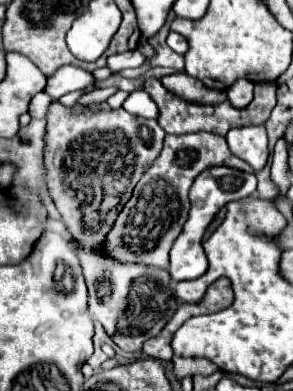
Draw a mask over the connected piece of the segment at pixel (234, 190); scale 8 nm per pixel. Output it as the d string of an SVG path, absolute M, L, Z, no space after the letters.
M213 167L213 169L205 169L205 173L201 173L189 191L189 201L191 201L191 209L189 209L189 217L177 237L177 241L173 243L171 249L171 263L169 263L169 273L173 277L173 281L187 281L187 279L197 279L205 273L207 269L207 257L203 251L203 235L209 227L209 223L215 219L215 215L231 201L241 201L245 197L249 197L253 191L257 189L257 177L253 173L243 173L237 169L229 169L229 167Z

